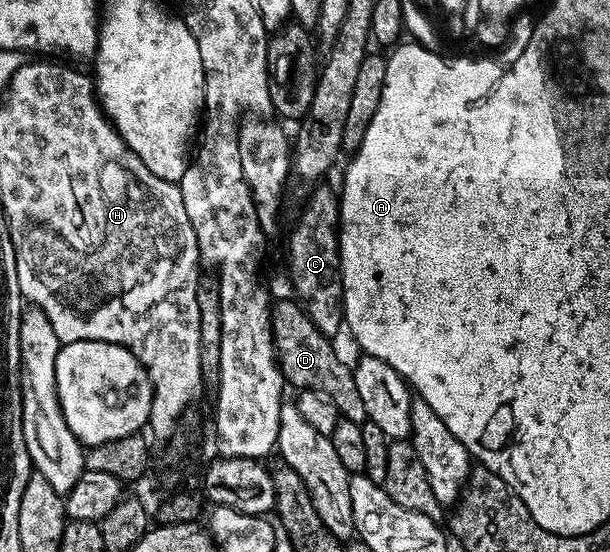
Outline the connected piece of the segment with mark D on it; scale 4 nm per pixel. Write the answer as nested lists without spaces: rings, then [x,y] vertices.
[[[286,296],[282,302],[274,301],[273,307],[273,343],[277,353],[277,363],[281,375],[290,387],[297,386],[298,391],[314,390],[333,403],[338,415],[344,421],[362,423],[366,421],[363,400],[355,385],[353,367],[337,355],[330,339],[306,316],[301,303]]]

